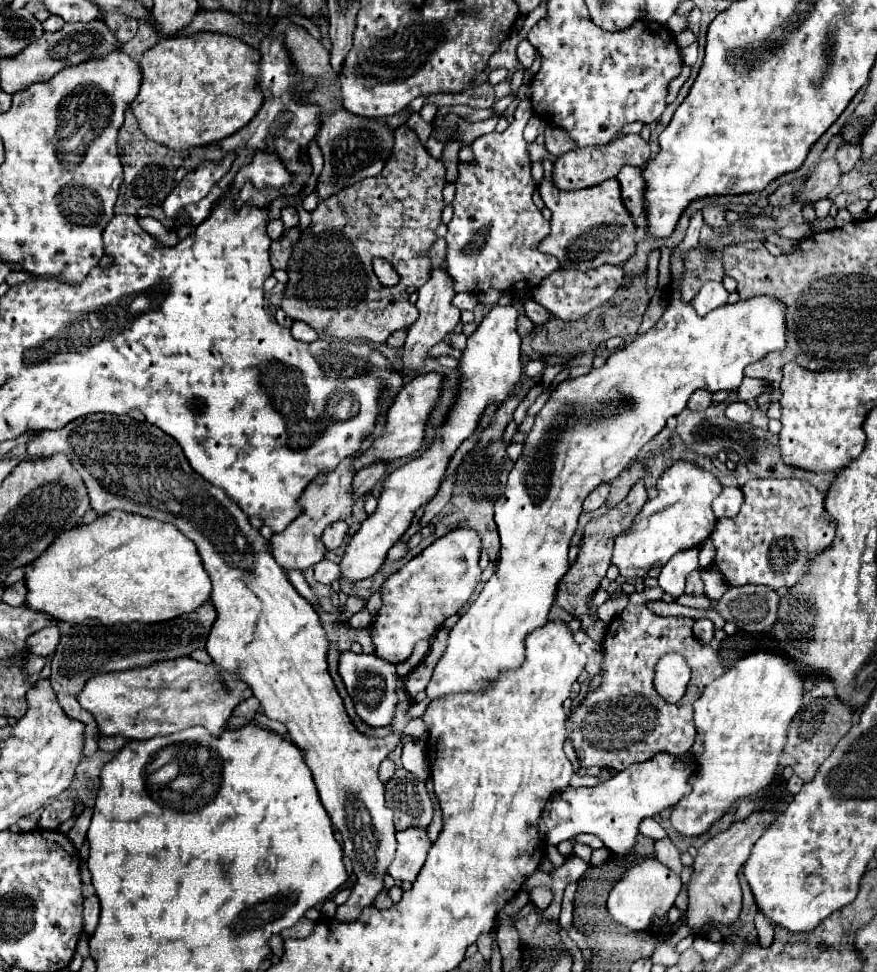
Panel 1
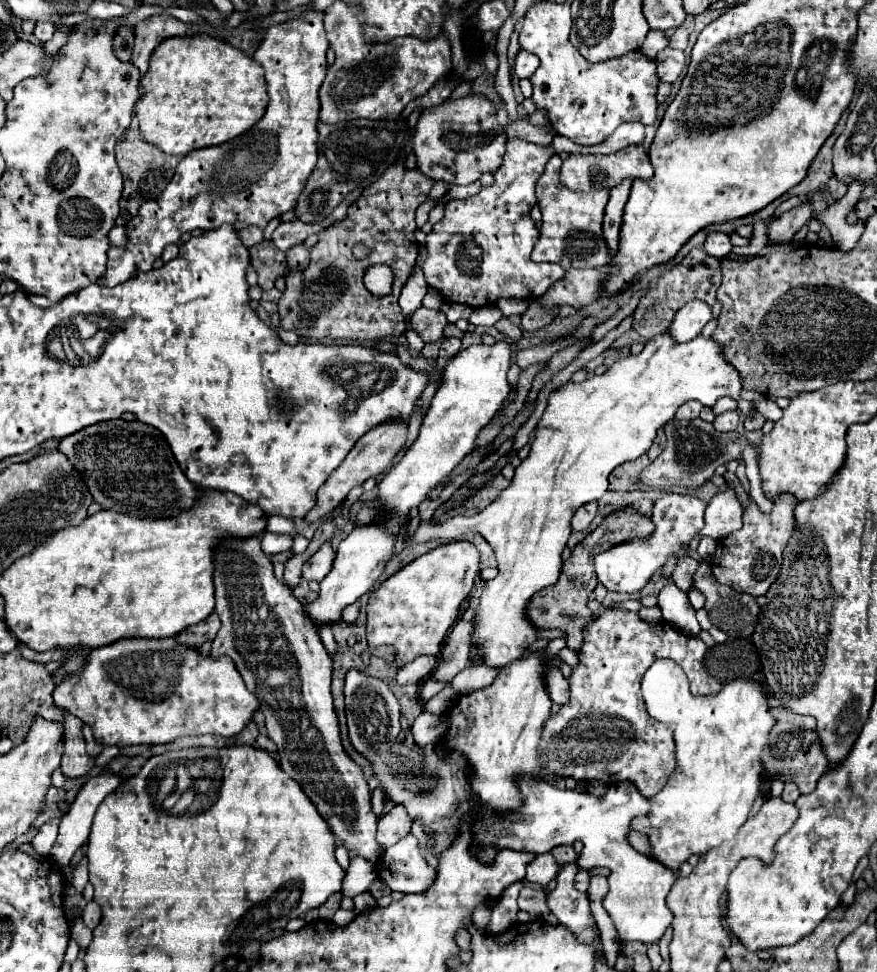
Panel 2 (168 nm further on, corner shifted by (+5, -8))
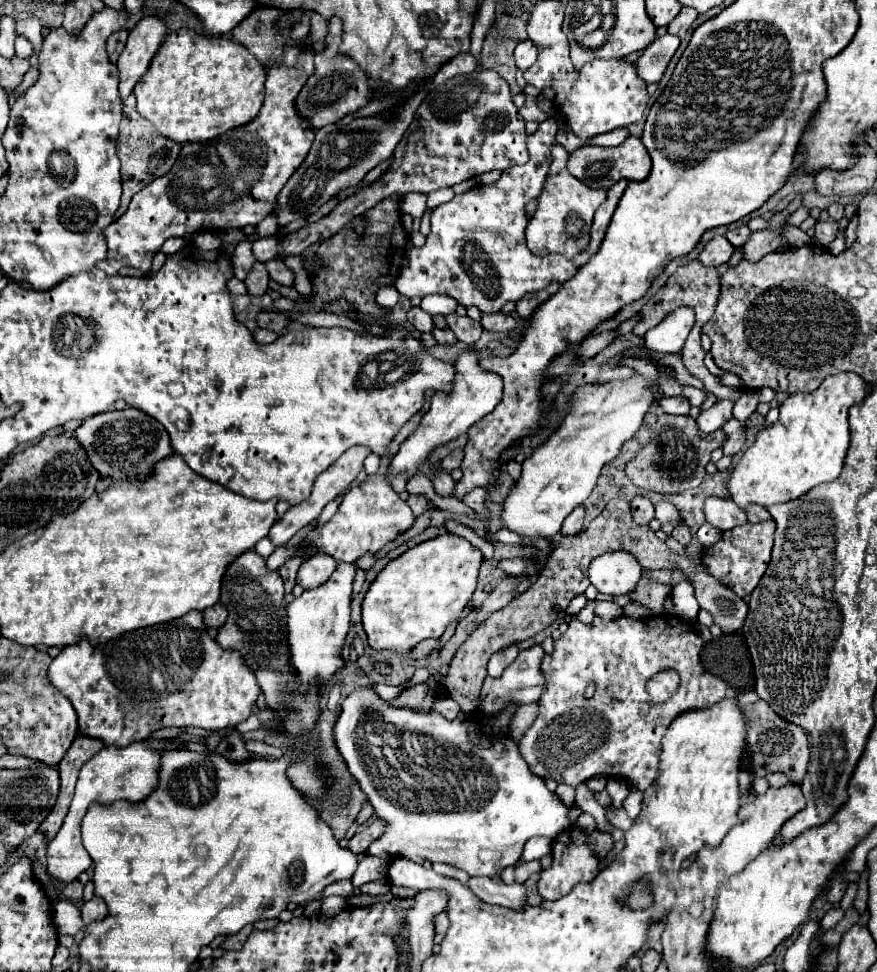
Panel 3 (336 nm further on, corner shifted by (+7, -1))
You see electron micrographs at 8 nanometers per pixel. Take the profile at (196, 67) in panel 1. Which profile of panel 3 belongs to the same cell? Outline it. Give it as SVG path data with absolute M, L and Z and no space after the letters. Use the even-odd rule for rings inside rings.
M184 28L166 36L134 94L138 112L170 140L180 144L206 142L248 124L258 114L264 80L264 66L242 44Z

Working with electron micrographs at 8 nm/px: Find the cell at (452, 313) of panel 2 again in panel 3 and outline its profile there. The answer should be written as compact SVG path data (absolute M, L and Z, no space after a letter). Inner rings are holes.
M430 294L430 296L424 296L422 298L422 304L420 304L428 314L452 314L458 306L458 302L450 296L444 296L444 294Z

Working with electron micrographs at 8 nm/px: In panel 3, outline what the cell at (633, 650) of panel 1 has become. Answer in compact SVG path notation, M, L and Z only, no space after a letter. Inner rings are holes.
M662 614L648 620L632 620L626 616L614 620L594 618L594 624L586 626L572 618L568 630L554 640L554 652L542 658L540 672L546 678L544 694L540 696L538 716L518 742L518 750L526 760L532 774L542 780L556 780L558 784L578 786L596 774L624 776L628 782L646 790L658 776L662 738L670 723L679 714L689 710L704 710L724 700L726 682L704 670L700 662L702 640L690 622L684 622L672 614ZM662 670L674 670L680 676L678 692L660 706L650 704L646 682ZM588 682L596 682L592 698L584 698Z

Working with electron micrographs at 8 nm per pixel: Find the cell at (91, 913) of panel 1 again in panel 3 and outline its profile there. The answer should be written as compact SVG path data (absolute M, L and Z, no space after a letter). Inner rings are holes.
M94 896L90 902L84 904L82 908L82 918L86 924L94 922L94 920L102 920L108 914L108 906L104 900L100 900L100 896Z

